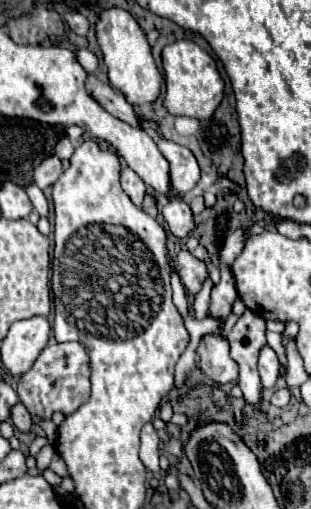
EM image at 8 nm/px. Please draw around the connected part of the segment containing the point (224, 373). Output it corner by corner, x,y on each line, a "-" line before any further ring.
207,334
197,346
199,370
215,384
231,384
237,380
239,366
229,354
229,340
221,334

